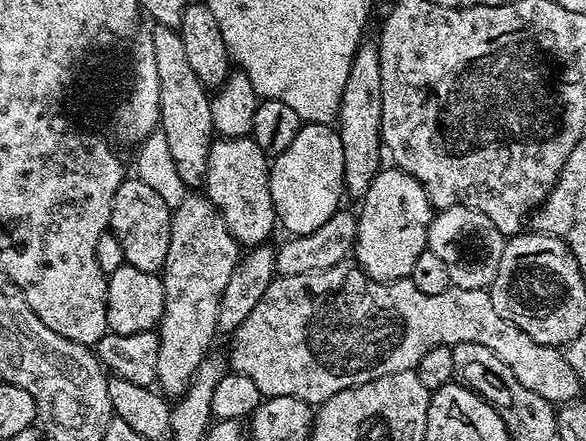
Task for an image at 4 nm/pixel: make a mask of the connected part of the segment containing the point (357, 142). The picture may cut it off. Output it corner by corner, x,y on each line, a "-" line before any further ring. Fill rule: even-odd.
361,41
350,64
350,76
346,76
346,88
342,90
338,129
344,157
344,189
349,195
363,196
382,169
382,64
380,47
375,41

